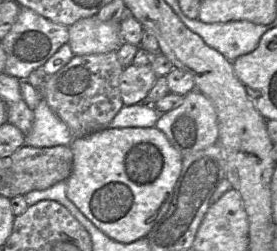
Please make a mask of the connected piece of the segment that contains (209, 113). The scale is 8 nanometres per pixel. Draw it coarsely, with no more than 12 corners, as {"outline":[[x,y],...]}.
{"outline":[[197,89],[155,127],[182,156],[219,143],[217,111]]}

